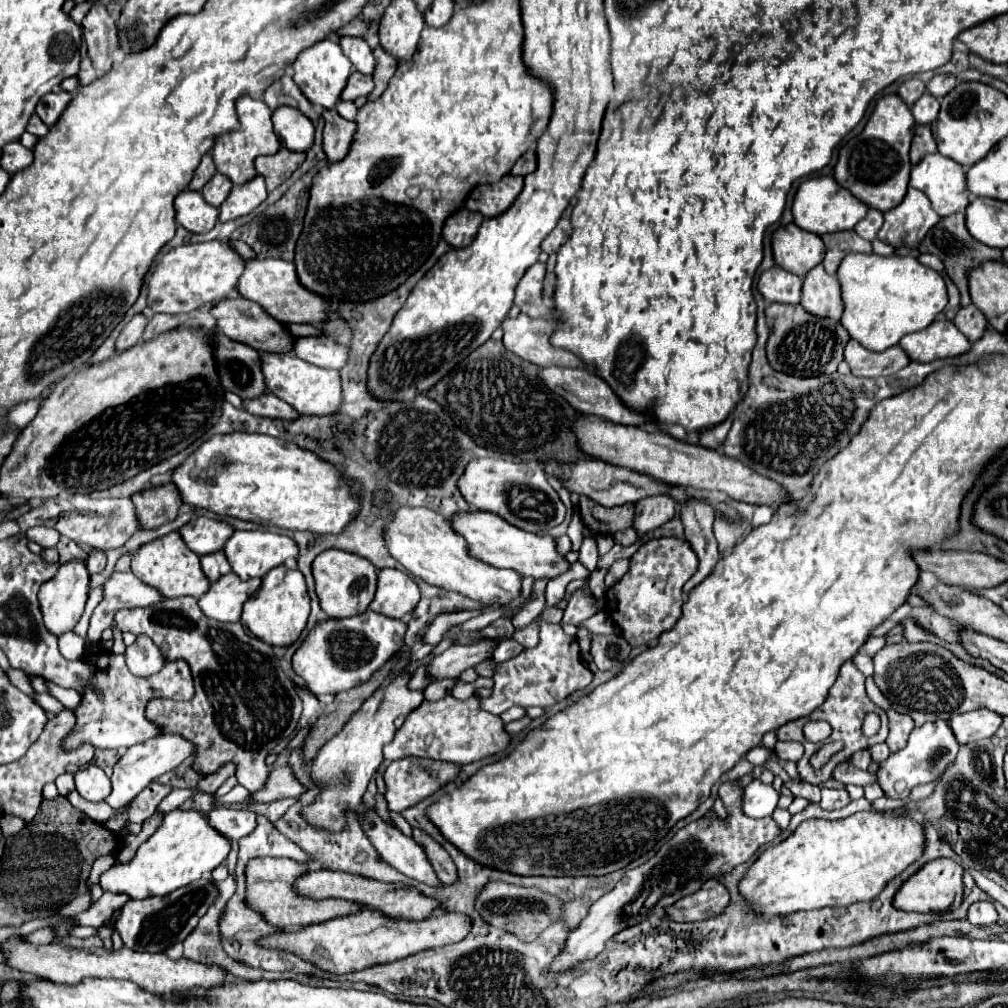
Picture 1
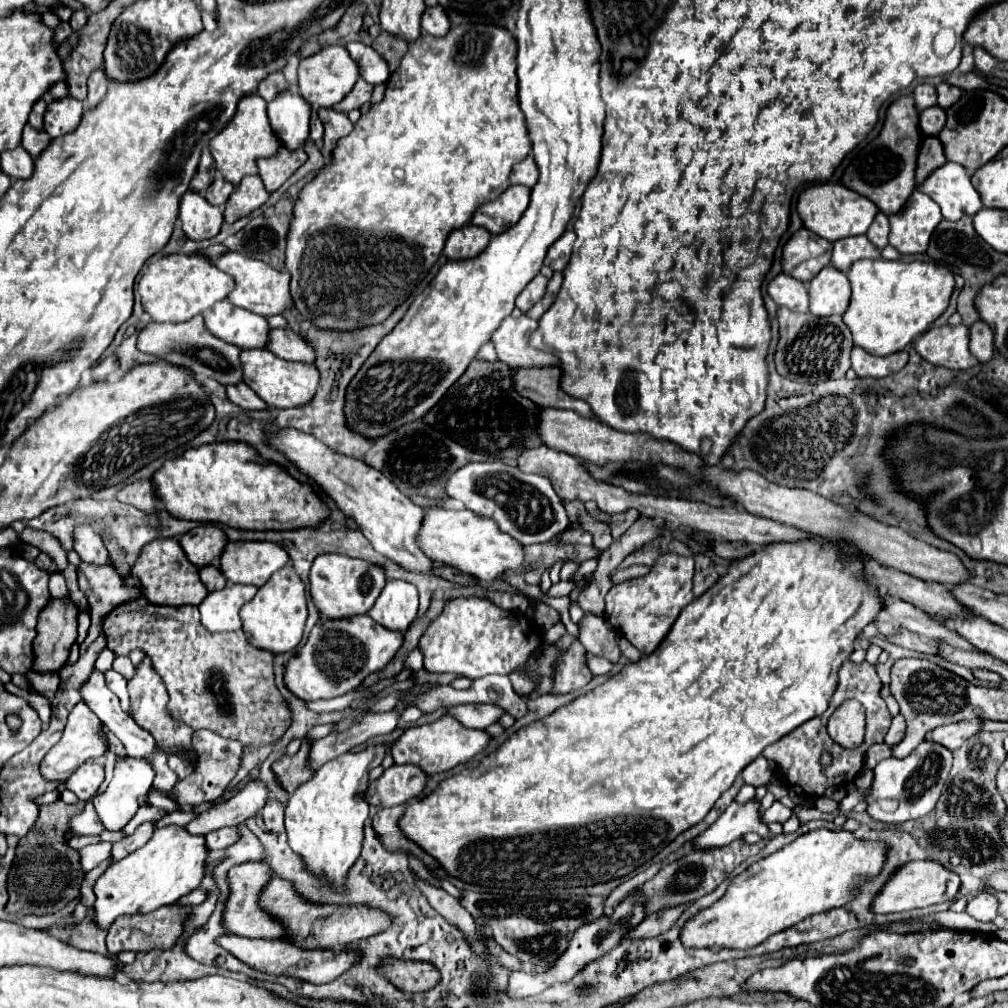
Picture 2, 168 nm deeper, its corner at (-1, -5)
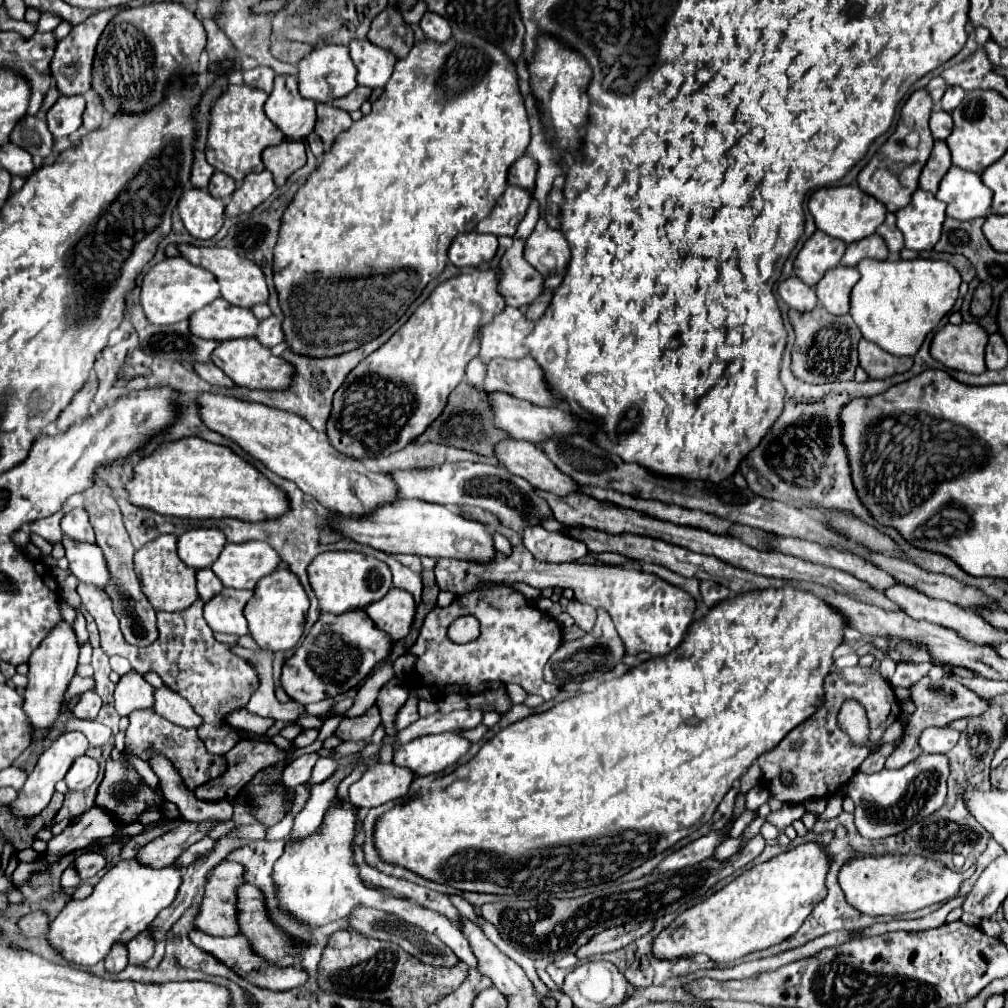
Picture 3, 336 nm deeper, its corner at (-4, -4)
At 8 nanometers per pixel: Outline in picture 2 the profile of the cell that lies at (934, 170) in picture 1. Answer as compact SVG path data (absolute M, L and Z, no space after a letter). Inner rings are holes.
M947 161L943 167L937 167L917 189L939 203L947 221L975 215L983 207L979 193L971 187L971 177L957 163Z

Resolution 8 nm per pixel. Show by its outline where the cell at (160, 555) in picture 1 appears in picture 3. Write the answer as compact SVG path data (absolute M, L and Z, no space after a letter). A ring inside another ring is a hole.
M174 534L158 536L156 540L148 542L148 546L142 546L140 550L136 550L136 554L134 554L134 570L140 578L146 598L152 602L152 606L156 610L164 610L164 612L180 612L198 600L196 570L186 566L178 558L176 540L178 538Z

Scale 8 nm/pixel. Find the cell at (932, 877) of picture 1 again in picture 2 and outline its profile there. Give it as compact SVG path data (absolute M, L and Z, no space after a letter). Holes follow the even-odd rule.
M917 861L917 863L907 863L889 879L889 883L883 887L881 895L875 899L875 913L895 913L895 911L909 911L909 909L919 909L919 907L929 907L937 905L943 901L953 901L959 891L959 877L957 873L945 869L937 861Z

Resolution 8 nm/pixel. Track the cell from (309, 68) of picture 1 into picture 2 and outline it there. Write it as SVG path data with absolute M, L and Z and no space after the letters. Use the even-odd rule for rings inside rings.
M341 45L323 47L319 53L305 57L299 63L299 93L315 109L333 107L335 103L339 103L343 95L349 93L349 89L355 85L357 79L359 79L357 63L349 57L347 49Z

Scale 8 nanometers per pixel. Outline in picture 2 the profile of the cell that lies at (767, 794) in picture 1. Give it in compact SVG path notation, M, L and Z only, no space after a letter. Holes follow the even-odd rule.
M749 799L747 803L733 801L725 813L695 839L697 849L723 847L739 839L743 833L759 833L761 837L769 835L769 827L761 819L761 801Z

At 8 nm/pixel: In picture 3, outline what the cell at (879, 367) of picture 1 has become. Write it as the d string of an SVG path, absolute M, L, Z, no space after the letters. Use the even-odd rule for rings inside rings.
M860 340L858 354L860 354L860 366L866 370L870 378L876 380L884 380L912 368L912 358L888 354L870 340Z

